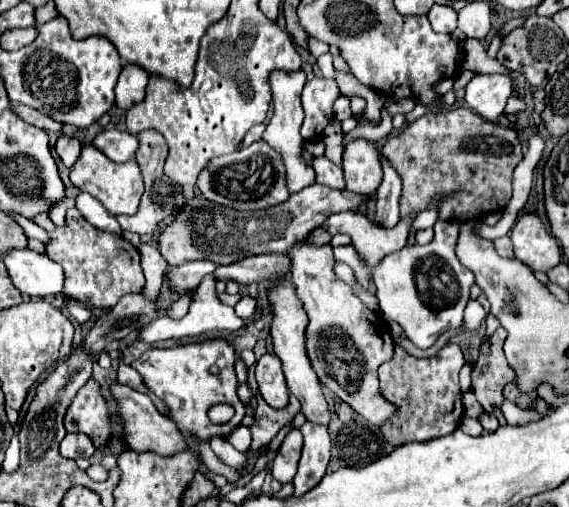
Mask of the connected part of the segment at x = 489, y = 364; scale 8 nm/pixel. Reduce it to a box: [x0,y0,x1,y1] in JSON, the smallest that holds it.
[471,327,513,425]

